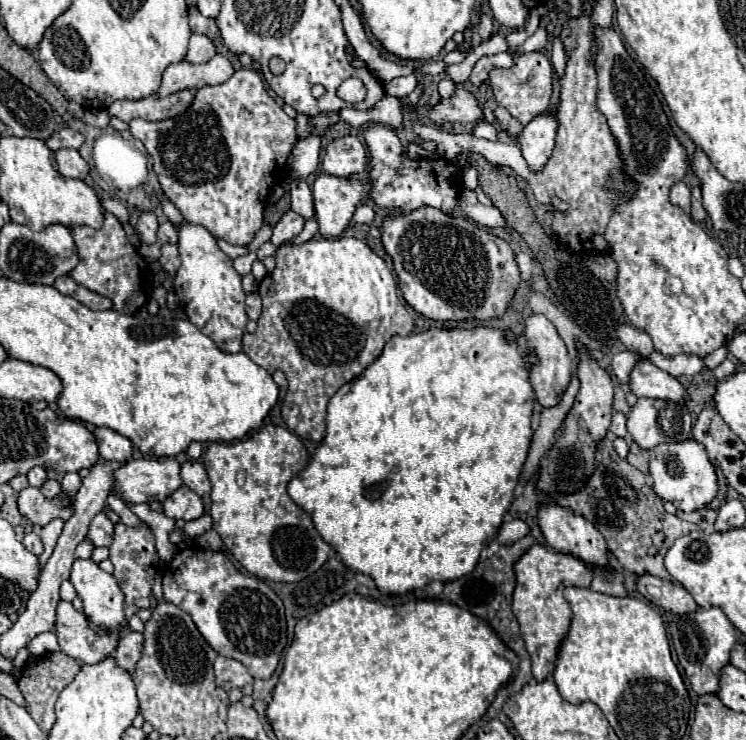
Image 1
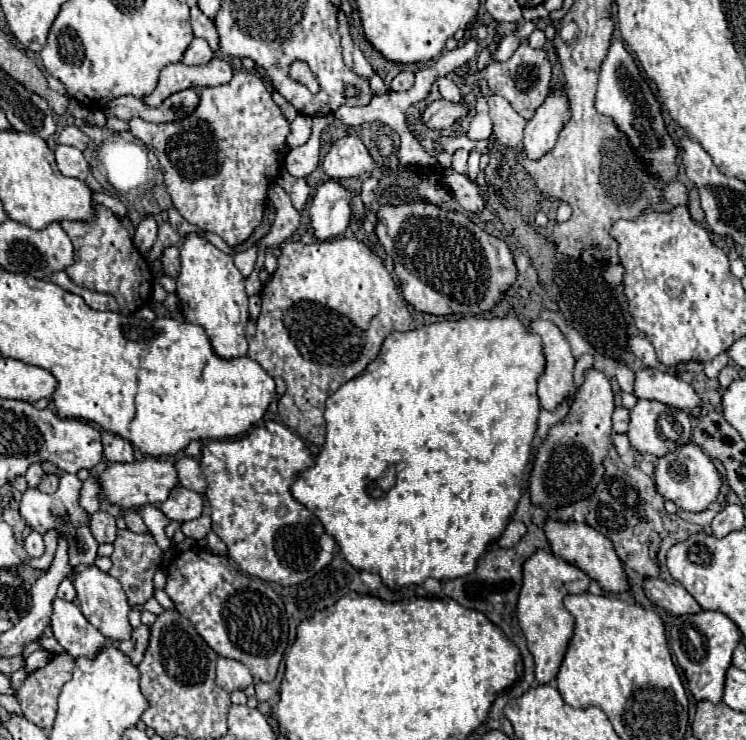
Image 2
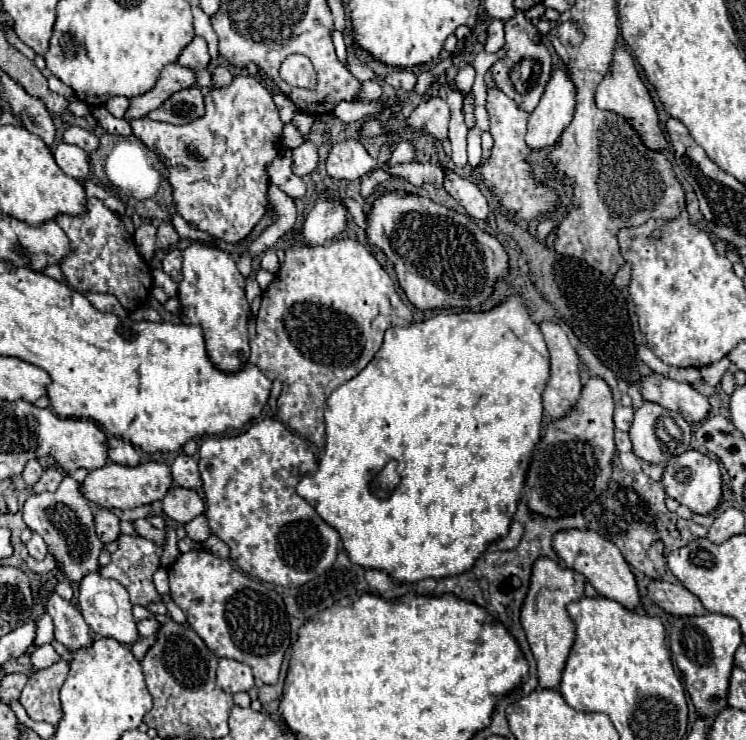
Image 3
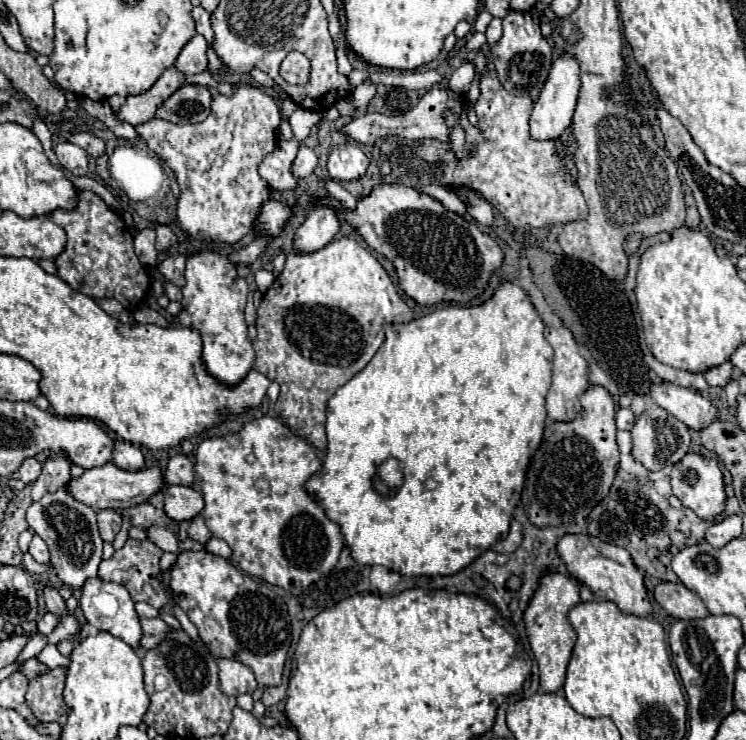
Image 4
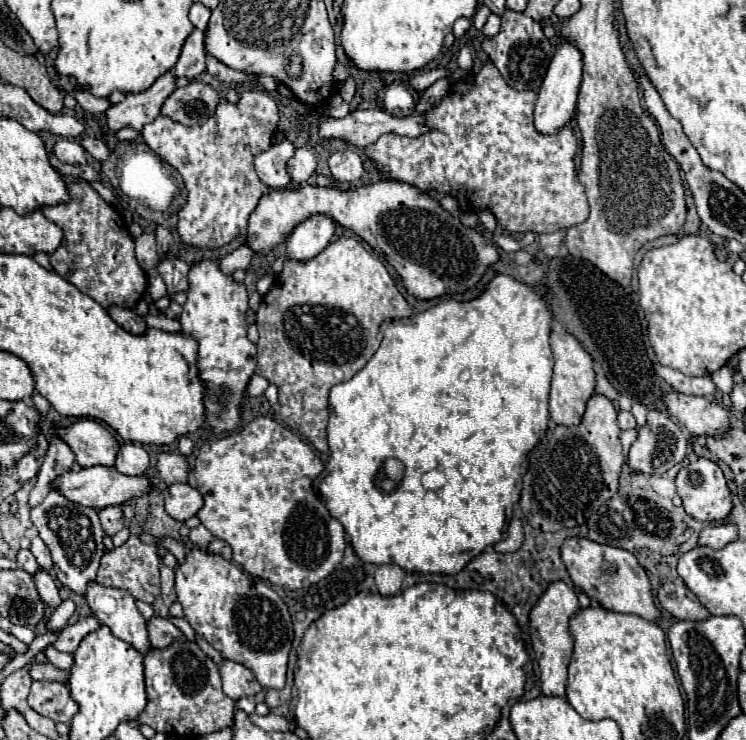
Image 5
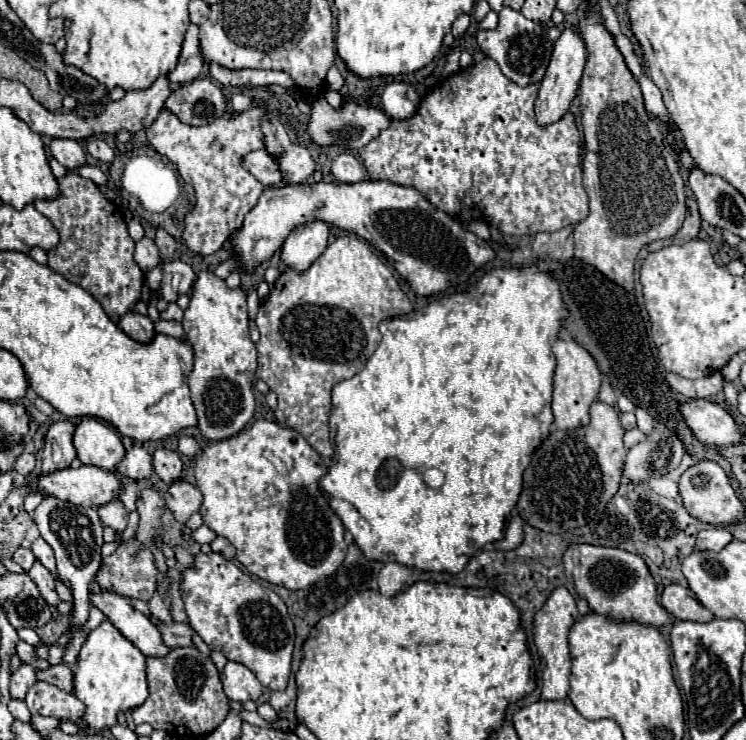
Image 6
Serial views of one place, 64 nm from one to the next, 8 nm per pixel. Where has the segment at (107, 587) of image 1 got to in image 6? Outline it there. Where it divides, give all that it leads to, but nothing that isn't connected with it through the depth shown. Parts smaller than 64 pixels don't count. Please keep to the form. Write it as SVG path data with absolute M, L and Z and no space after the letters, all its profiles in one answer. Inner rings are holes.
M100 592L90 596L92 604L98 606L104 616L118 626L118 630L144 654L144 656L166 656L170 648L164 644L156 624L152 624L142 612L130 606L130 598L122 598L114 592Z

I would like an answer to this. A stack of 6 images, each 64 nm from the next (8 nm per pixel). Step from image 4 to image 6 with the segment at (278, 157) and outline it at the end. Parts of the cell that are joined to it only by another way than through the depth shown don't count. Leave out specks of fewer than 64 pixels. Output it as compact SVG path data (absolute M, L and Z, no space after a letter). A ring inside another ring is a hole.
M266 150L248 152L242 158L242 166L250 174L254 174L254 178L260 180L264 186L274 186L274 184L282 182L282 174L278 170L278 164L274 162L274 158L270 158L270 154Z

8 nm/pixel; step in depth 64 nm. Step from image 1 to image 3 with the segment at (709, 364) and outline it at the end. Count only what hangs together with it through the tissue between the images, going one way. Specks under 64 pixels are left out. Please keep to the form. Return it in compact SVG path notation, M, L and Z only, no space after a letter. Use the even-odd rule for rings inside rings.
M722 358L722 360L716 362L716 364L710 364L710 366L700 368L704 382L710 384L710 386L716 386L716 384L722 380L724 372L728 372L728 370L730 370L730 360L728 360L728 358Z

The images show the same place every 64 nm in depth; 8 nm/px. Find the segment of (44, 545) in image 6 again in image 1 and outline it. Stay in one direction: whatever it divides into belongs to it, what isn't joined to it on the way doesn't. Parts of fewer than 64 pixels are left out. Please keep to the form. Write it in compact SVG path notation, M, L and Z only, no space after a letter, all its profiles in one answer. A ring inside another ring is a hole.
M30 532L30 534L24 534L24 538L22 538L22 544L26 546L26 550L28 552L32 552L34 556L40 556L42 554L42 540L40 540L40 536L38 536L38 532Z

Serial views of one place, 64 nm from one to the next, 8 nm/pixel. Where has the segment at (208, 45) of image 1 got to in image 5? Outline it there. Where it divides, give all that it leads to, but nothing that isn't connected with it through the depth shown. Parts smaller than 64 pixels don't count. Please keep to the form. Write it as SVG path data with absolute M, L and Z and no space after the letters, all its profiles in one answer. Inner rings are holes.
M194 28L182 46L182 54L174 66L176 78L194 80L206 70L206 50L204 50L204 32Z

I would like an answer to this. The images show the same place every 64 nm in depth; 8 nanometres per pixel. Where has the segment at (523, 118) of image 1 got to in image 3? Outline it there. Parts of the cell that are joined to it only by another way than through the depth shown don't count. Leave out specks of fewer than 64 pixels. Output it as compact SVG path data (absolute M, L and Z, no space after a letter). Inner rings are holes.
M518 12L514 18L506 20L504 32L506 32L506 42L504 42L506 56L496 60L494 66L492 66L494 84L504 94L514 98L522 106L522 110L532 112L538 106L538 102L540 102L540 98L544 94L544 88L546 88L546 84L550 80L550 74L552 74L550 52L548 52L548 48L544 46L544 42L540 38L532 38L532 36L540 36L540 32L526 18L524 12ZM508 36L512 36L512 38L508 38Z

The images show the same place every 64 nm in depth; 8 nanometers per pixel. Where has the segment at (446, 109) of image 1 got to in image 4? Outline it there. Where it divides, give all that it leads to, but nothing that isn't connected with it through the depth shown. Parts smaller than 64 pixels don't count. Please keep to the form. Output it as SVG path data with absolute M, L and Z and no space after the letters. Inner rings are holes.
M435 87L426 92L420 102L408 110L406 114L398 114L398 116L386 116L386 114L378 114L378 112L366 112L360 114L356 118L352 118L348 124L344 124L340 128L340 132L348 134L352 140L356 140L358 144L374 144L380 138L386 136L402 136L402 138L410 138L410 140L422 140L422 138L438 138L442 142L449 140L449 128L444 124L444 110L446 110L446 102L448 102L448 94L446 89Z

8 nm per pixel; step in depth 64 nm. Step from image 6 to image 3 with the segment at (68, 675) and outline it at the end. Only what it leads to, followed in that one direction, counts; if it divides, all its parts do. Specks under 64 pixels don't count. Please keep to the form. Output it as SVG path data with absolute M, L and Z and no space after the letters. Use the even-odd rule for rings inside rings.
M28 654L10 660L2 670L8 672L8 674L10 674L10 672L22 672L22 674L26 674L26 676L34 674L34 670L32 670L32 662L30 662L30 656L28 656Z

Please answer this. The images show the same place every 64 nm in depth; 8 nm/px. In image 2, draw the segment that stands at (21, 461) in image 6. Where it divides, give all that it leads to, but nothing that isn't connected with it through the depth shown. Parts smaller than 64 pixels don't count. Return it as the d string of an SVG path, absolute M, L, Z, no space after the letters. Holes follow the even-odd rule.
M30 464L28 470L26 470L26 474L24 474L24 478L26 478L26 482L28 482L28 488L38 486L38 482L42 480L42 476L44 476L44 472L42 472L40 464Z

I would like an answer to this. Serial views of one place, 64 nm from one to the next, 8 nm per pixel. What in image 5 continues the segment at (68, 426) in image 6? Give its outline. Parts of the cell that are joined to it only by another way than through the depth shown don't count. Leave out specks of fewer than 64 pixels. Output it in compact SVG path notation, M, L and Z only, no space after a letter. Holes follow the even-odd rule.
M52 436L48 440L48 450L44 454L44 462L38 472L38 482L32 488L28 498L30 508L38 506L42 502L40 498L46 498L46 494L52 490L50 482L54 482L54 478L58 478L60 474L68 472L72 464L74 464L74 452L70 450L70 446L62 438Z

